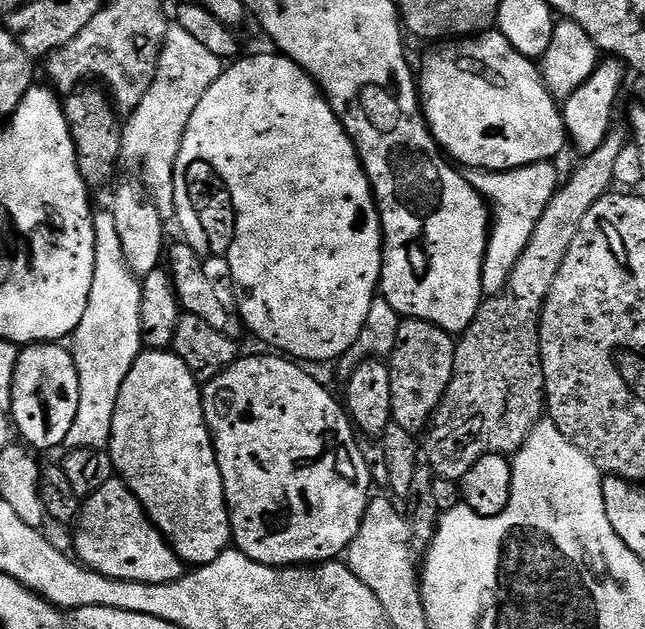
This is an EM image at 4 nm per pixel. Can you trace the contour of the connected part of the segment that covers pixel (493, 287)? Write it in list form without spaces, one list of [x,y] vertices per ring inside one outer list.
[[[552,162],[531,164],[525,168],[515,168],[512,172],[482,172],[472,170],[467,173],[470,186],[479,192],[490,205],[494,223],[490,228],[488,250],[484,259],[484,290],[488,294],[500,294],[508,287],[516,263],[526,250],[550,198],[562,186],[560,172]]]

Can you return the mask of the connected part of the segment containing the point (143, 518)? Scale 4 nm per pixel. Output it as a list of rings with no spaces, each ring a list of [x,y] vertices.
[[[114,478],[106,482],[102,490],[87,497],[78,520],[74,556],[91,572],[115,580],[147,584],[170,584],[186,574],[184,561],[168,545],[140,499],[123,480]]]

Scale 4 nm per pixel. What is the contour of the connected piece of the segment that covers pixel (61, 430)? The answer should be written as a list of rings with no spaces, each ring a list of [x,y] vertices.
[[[56,342],[27,345],[16,363],[15,386],[12,392],[11,419],[15,431],[25,445],[37,453],[48,452],[69,443],[68,435],[78,418],[80,375],[76,358]]]

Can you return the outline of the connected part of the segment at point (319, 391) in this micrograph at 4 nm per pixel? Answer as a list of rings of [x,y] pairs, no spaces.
[[[268,354],[272,356],[248,356],[245,358],[237,359],[236,363],[232,364],[231,367],[227,369],[220,376],[215,377],[214,385],[216,388],[207,389],[206,392],[206,415],[208,417],[208,428],[212,431],[212,439],[216,446],[216,456],[220,459],[220,469],[222,470],[222,476],[224,478],[224,493],[228,498],[228,513],[232,515],[232,544],[240,549],[242,554],[246,554],[246,558],[250,558],[254,562],[259,564],[265,564],[271,568],[291,568],[293,566],[315,566],[318,564],[327,564],[329,562],[335,561],[337,558],[343,557],[347,553],[348,548],[354,542],[354,538],[358,534],[358,530],[362,526],[364,521],[364,515],[368,510],[368,505],[370,503],[370,497],[374,492],[374,485],[371,478],[371,470],[368,469],[365,458],[362,456],[362,450],[360,449],[361,441],[356,440],[358,437],[357,429],[354,427],[347,411],[311,376],[308,372],[303,372],[301,365],[299,363],[293,362],[291,359],[285,358],[280,354]]]

